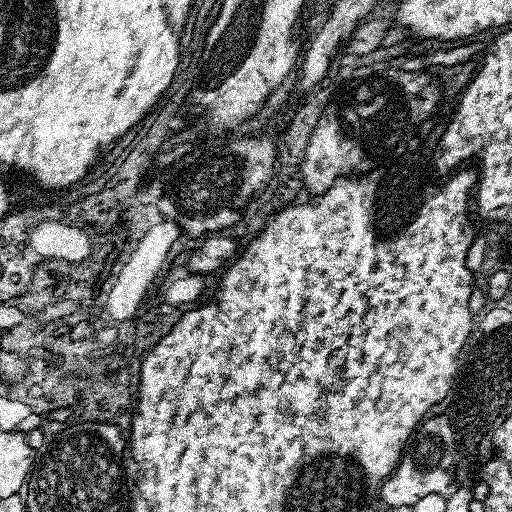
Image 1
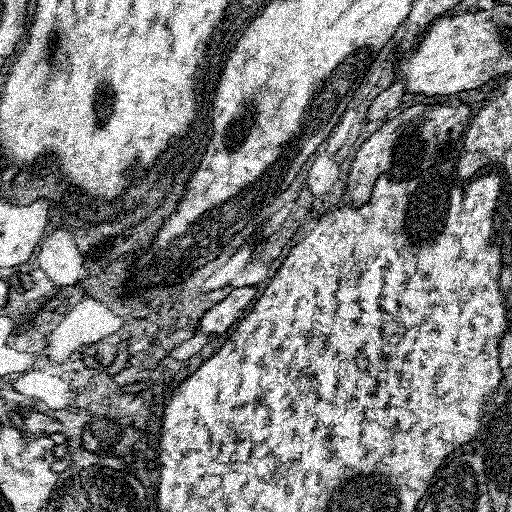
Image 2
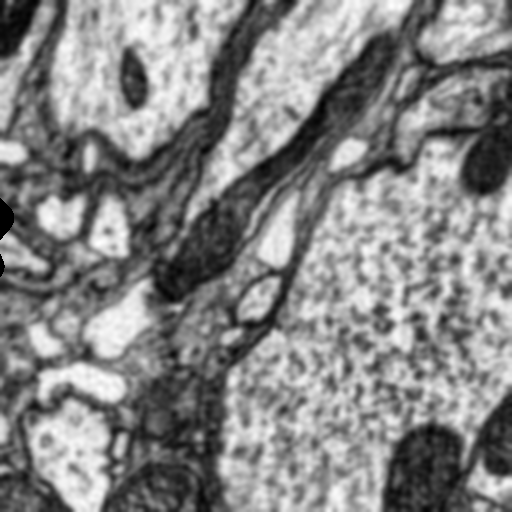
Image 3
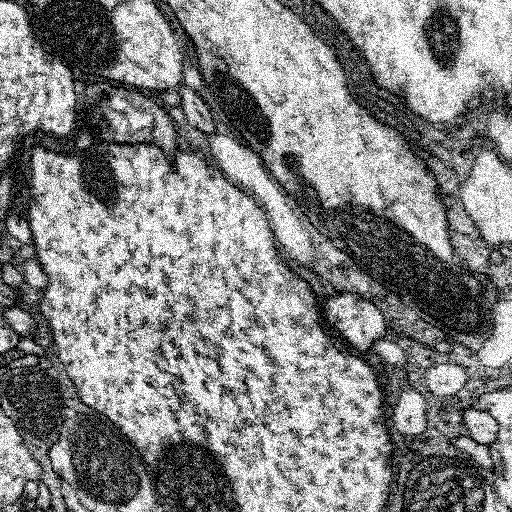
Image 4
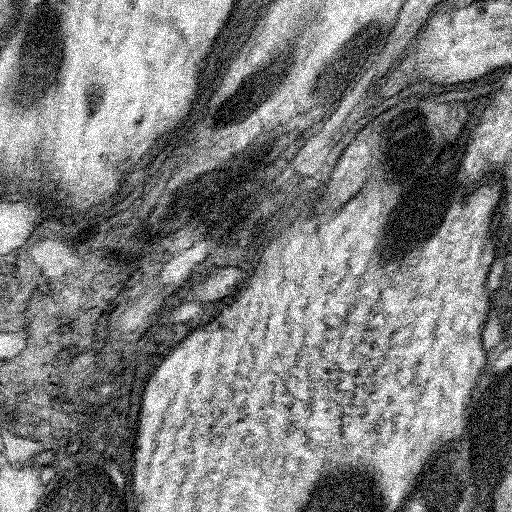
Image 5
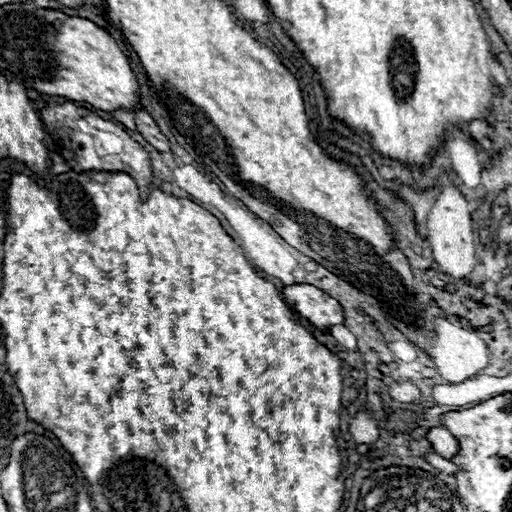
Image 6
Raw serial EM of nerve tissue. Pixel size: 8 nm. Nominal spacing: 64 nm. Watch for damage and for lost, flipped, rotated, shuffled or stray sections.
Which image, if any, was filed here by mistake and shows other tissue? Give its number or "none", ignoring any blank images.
none

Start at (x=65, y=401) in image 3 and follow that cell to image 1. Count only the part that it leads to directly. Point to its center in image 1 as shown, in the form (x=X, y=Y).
(x=10, y=457)

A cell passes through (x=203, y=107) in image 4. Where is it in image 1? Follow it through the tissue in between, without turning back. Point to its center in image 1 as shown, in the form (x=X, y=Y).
(x=367, y=36)

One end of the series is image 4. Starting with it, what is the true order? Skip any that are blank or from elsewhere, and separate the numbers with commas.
4, 6, 3, 2, 5, 1

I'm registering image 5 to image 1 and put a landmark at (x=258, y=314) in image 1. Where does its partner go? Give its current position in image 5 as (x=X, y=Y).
(x=259, y=349)

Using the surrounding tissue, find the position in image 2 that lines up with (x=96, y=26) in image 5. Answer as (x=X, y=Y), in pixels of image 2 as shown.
(x=101, y=37)

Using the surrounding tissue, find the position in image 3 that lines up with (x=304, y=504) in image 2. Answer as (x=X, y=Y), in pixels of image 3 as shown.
(x=372, y=472)

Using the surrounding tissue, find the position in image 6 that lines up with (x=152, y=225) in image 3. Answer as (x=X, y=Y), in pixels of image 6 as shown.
(x=410, y=245)

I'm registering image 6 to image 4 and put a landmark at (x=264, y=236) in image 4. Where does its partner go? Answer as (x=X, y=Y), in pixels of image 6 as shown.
(x=235, y=248)

